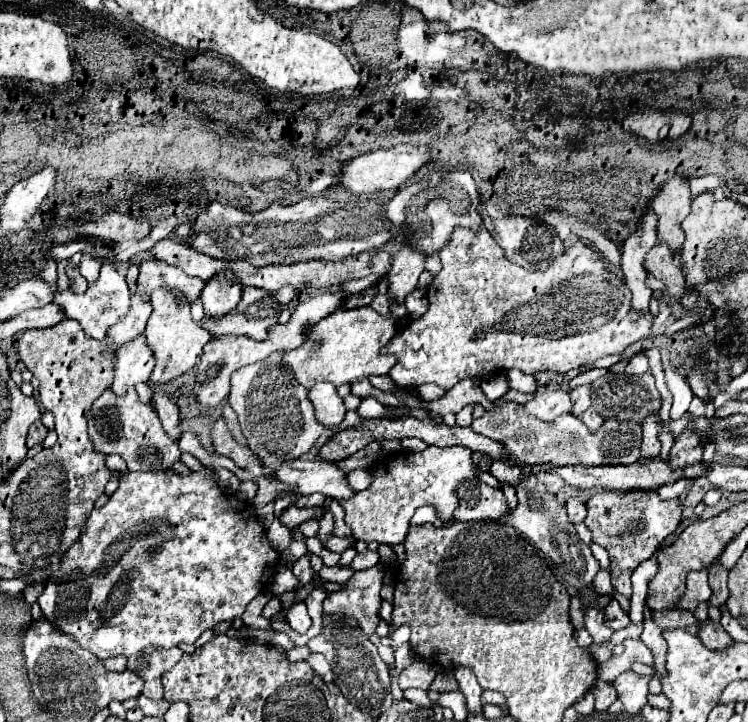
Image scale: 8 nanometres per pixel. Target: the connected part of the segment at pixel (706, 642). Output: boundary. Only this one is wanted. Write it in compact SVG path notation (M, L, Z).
M711 620L699 628L699 638L701 638L703 646L707 646L711 650L721 650L727 644L731 644L731 636L723 630L723 626L717 622L711 622Z

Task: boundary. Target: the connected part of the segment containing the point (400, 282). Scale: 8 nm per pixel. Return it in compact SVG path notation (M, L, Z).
M405 244L405 248L401 248L401 258L393 258L393 268L389 272L389 294L403 302L403 298L417 288L417 280L425 270L425 260L427 256L423 252Z

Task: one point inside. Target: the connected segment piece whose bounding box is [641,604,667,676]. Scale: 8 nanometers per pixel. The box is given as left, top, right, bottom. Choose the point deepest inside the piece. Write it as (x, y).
(651, 635)

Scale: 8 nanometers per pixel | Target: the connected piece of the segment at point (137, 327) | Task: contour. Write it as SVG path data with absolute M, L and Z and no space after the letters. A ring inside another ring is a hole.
M133 294L129 312L123 318L119 318L119 322L115 326L111 326L111 330L107 334L107 338L115 340L115 344L111 348L115 350L121 344L135 338L139 332L143 332L147 326L147 320L151 316L151 310L153 310L153 306L151 306L151 300L147 296L135 296Z

